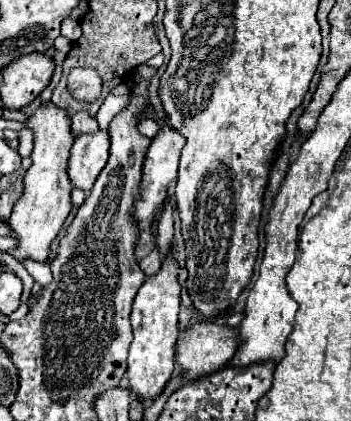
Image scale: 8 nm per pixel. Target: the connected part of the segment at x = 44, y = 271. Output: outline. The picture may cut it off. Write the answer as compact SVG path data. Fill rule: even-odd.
M19 261L19 263L27 269L27 273L41 286L48 285L52 281L52 273L48 263L37 261Z

